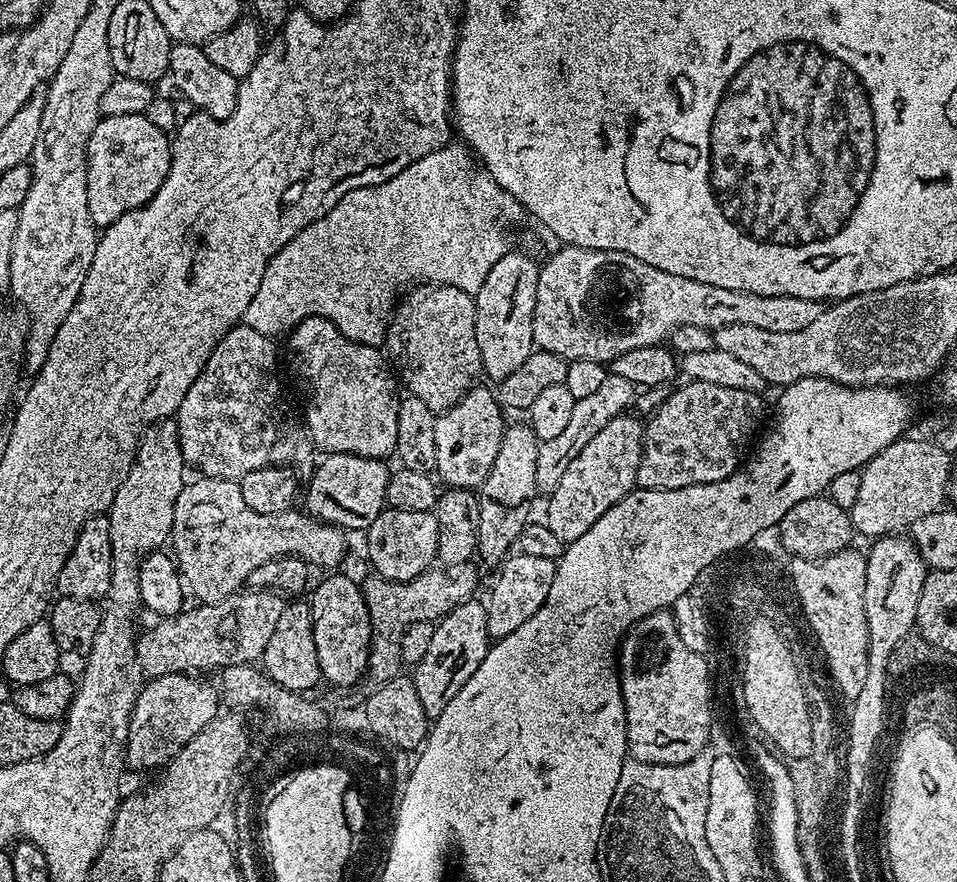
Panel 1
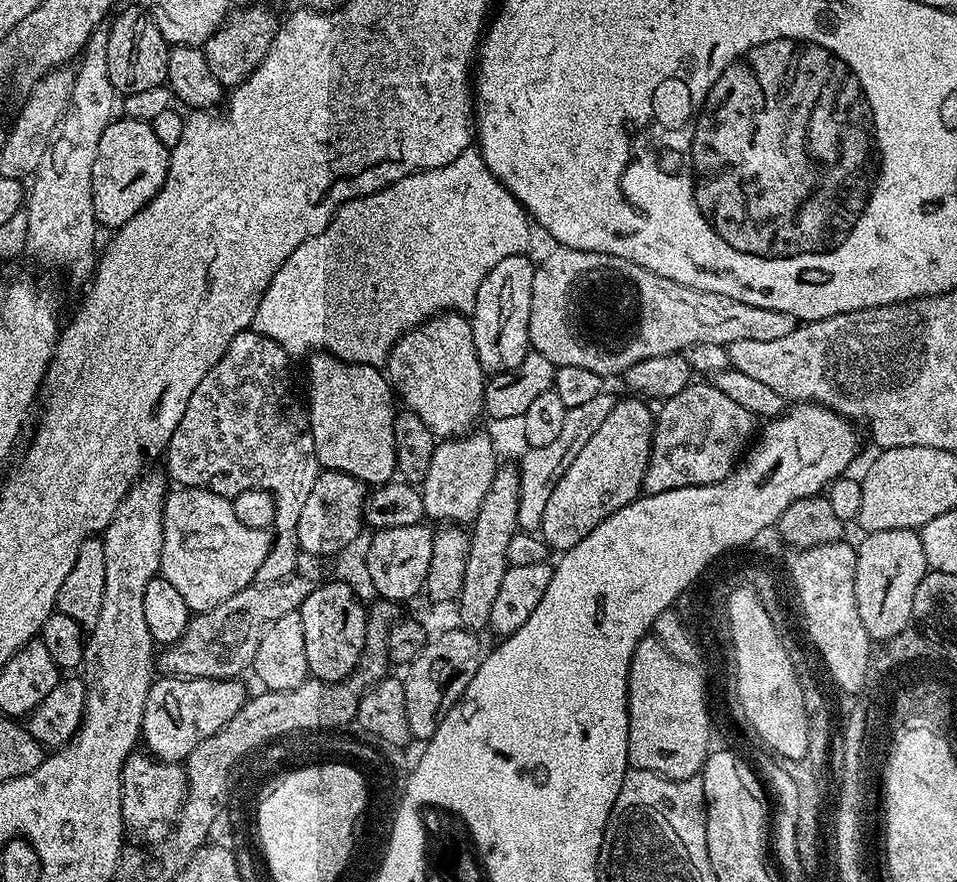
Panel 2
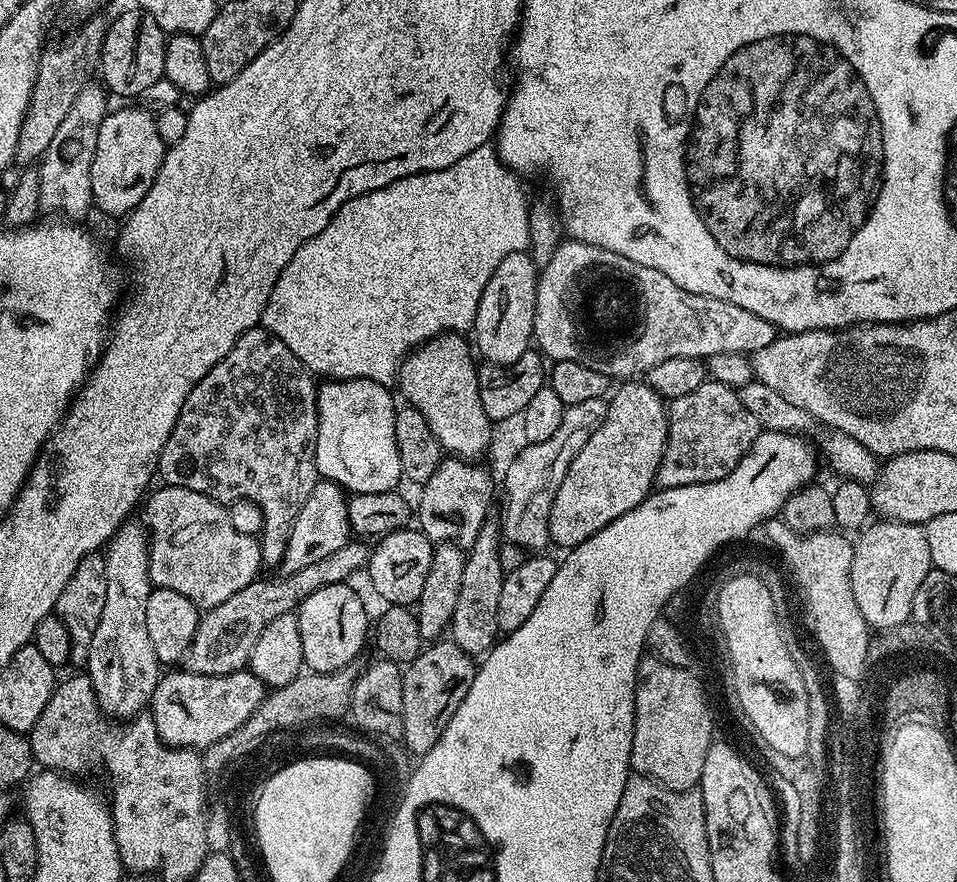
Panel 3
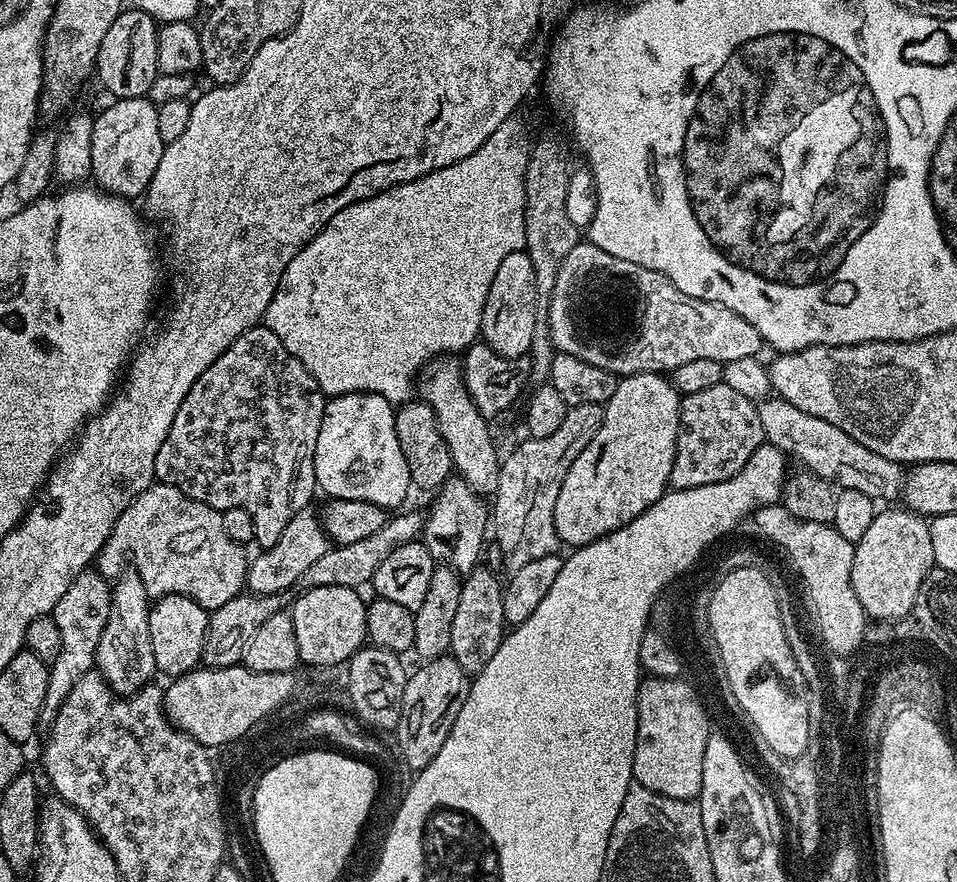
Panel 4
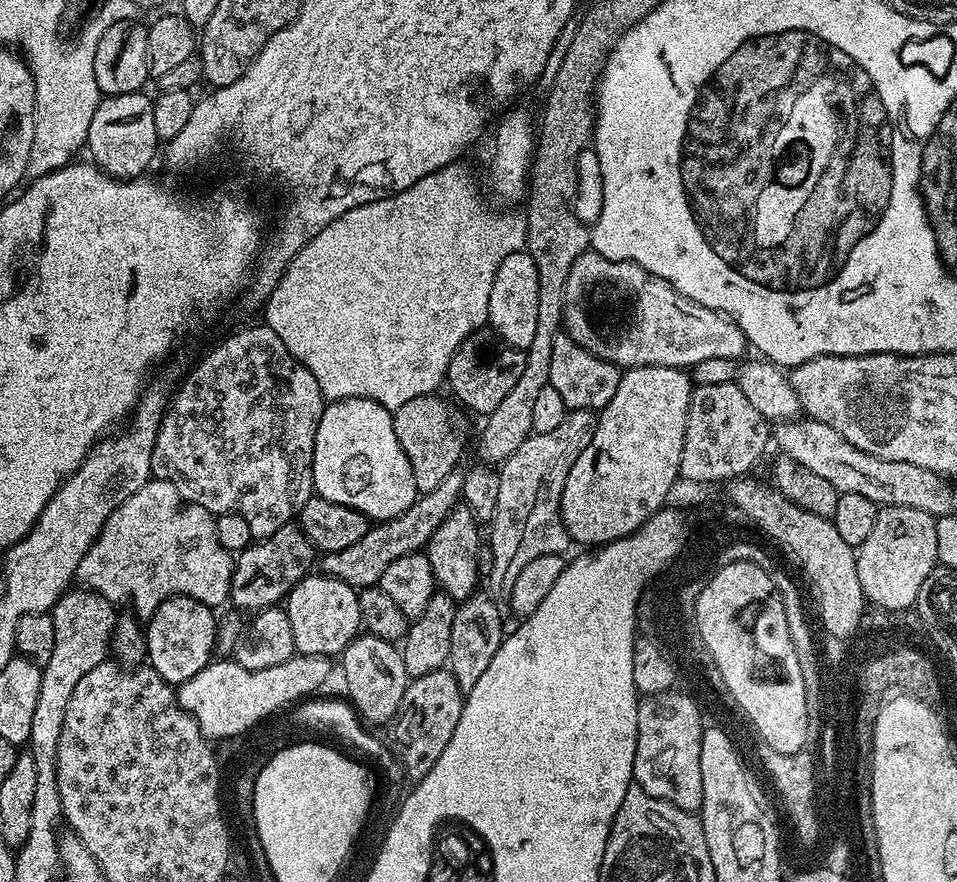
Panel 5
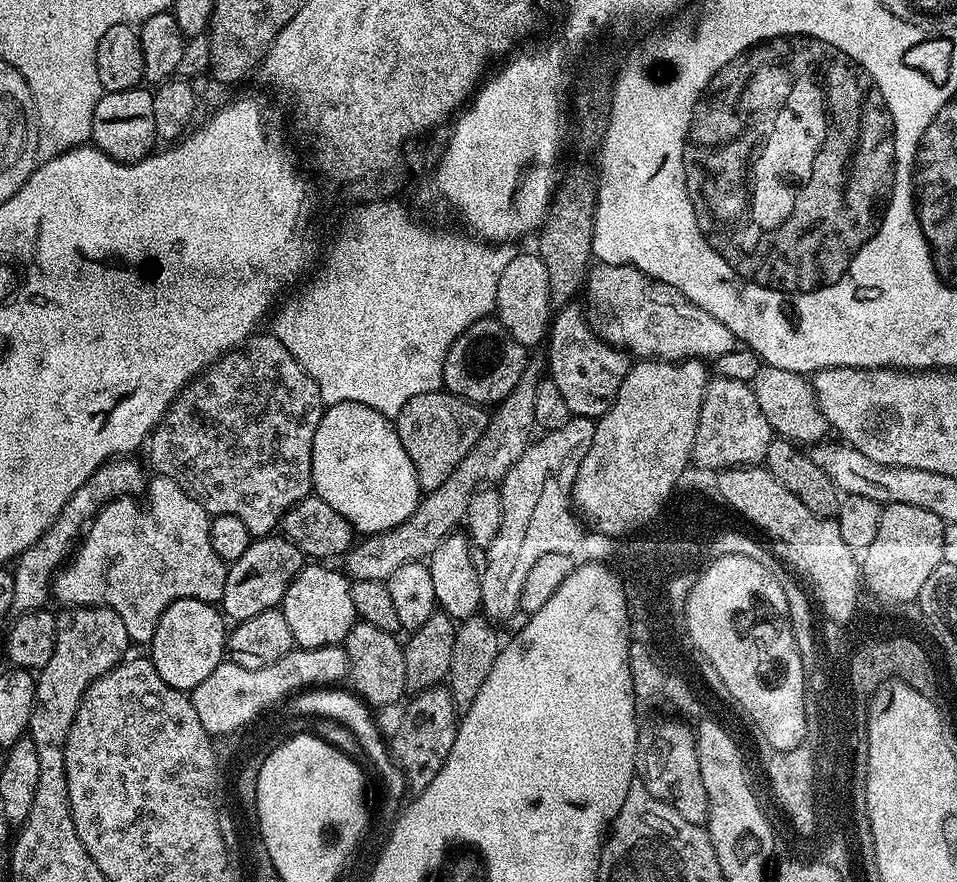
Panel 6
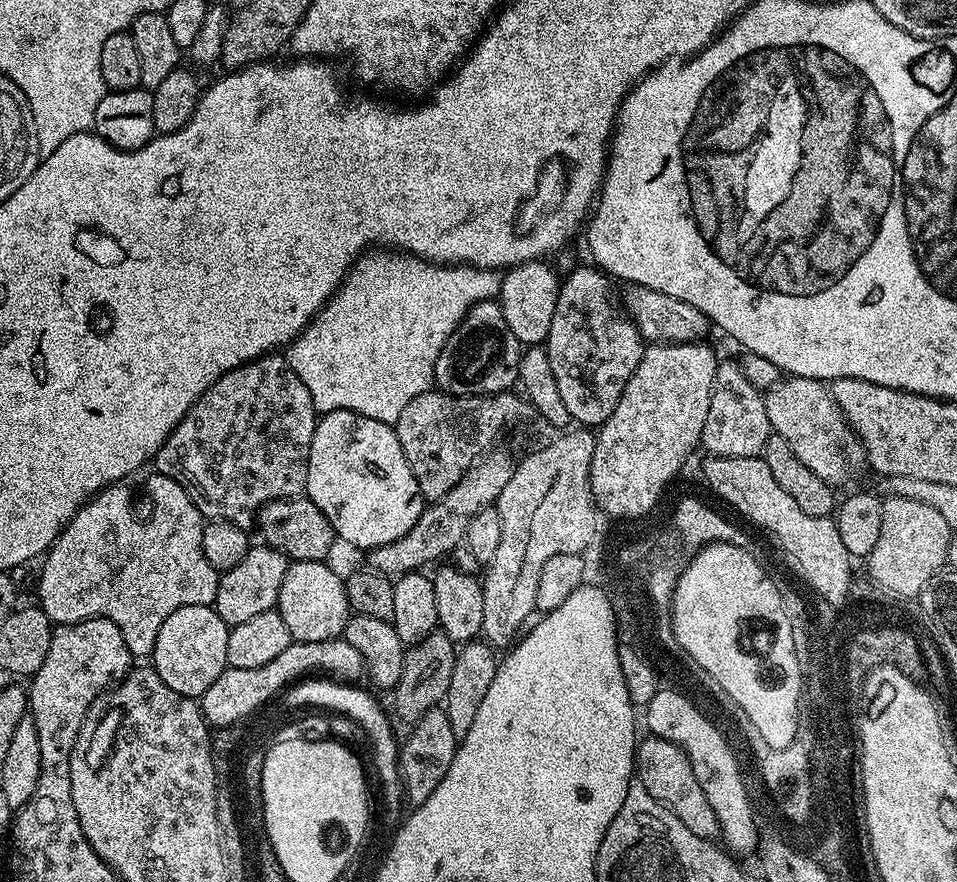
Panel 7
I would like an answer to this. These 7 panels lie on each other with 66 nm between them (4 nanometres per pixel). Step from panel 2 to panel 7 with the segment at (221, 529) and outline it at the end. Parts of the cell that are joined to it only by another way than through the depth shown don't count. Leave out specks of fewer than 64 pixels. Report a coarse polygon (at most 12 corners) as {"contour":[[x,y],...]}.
{"contour":[[152,474],[91,497],[43,557],[53,625],[101,616],[133,657],[215,605],[206,520]]}

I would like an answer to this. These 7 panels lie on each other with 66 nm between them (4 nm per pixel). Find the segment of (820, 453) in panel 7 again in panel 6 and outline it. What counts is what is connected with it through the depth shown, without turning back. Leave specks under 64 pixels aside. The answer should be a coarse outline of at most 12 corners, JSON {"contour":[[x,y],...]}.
{"contour":[[764,364],[751,381],[779,437],[808,446],[829,431],[801,373]]}

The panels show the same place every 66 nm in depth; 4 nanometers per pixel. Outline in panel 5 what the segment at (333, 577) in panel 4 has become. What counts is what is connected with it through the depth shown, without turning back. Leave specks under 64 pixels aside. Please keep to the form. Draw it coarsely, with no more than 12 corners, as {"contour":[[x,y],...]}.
{"contour":[[446,474],[410,510],[373,523],[319,571],[357,590],[390,562],[427,549],[461,503],[464,475]]}

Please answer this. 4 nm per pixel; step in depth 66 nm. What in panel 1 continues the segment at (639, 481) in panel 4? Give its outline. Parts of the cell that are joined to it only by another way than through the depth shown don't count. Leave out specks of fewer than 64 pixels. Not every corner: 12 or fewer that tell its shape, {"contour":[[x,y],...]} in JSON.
{"contour":[[621,414],[547,497],[566,546],[636,488],[644,424]]}

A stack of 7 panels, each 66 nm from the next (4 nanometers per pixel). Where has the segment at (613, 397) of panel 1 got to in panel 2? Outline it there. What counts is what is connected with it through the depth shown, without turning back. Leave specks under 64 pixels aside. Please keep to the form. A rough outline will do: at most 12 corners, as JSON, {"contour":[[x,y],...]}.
{"contour":[[602,394],[566,414],[550,446],[518,460],[518,525],[539,529],[554,486],[613,397]]}

